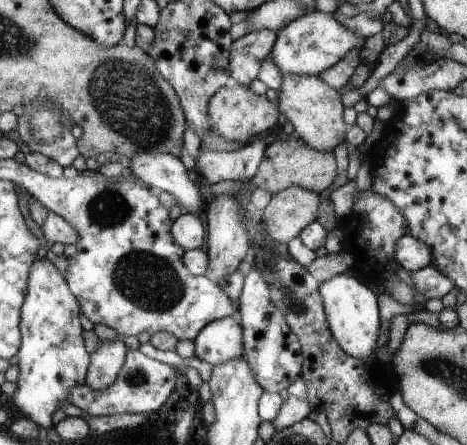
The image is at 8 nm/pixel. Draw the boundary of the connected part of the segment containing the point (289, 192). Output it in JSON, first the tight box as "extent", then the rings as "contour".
{"extent":[261,187,319,243],"contour":[[[288,187],[275,193],[263,210],[261,223],[277,243],[289,243],[317,219],[319,196],[311,189]]]}

